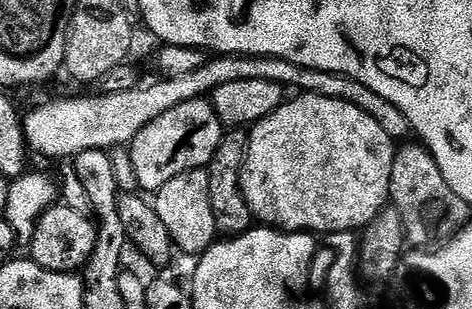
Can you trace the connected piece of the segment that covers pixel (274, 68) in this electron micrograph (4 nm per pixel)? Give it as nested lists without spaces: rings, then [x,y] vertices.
[[[218,54],[210,57],[203,64],[203,68],[195,72],[183,72],[183,76],[165,76],[160,80],[162,82],[153,82],[150,86],[139,84],[127,92],[94,92],[86,98],[57,98],[54,102],[45,102],[42,106],[35,107],[23,118],[28,149],[33,154],[42,154],[45,158],[71,160],[84,150],[112,151],[114,148],[128,147],[133,137],[143,132],[143,128],[147,128],[151,120],[163,116],[163,112],[187,100],[212,95],[215,88],[222,87],[223,84],[232,84],[234,80],[271,80],[286,88],[294,86],[294,91],[297,92],[347,100],[363,108],[363,112],[367,112],[367,116],[371,116],[371,120],[375,120],[375,124],[379,124],[379,128],[383,128],[383,132],[387,132],[389,138],[400,140],[410,137],[411,134],[407,116],[403,116],[403,112],[399,112],[399,108],[395,108],[391,100],[383,100],[379,92],[371,92],[367,84],[359,84],[359,80],[351,80],[342,74],[319,72],[315,68],[303,68],[299,64],[291,64],[278,58]]]

